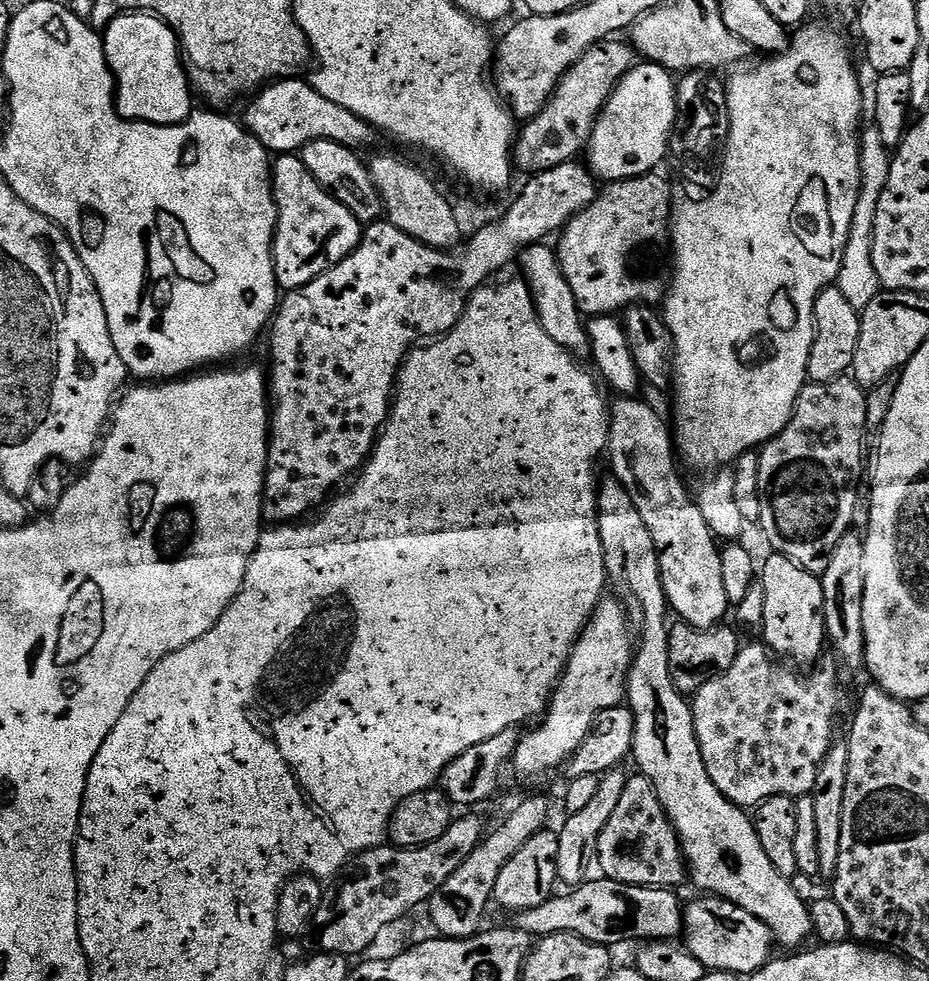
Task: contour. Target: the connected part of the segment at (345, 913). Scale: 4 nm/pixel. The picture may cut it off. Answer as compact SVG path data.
M464 816L453 819L452 825L438 838L429 844L423 844L420 848L398 848L395 846L381 846L371 848L360 853L353 860L348 861L344 871L340 873L338 879L329 887L324 894L324 901L318 906L318 910L312 919L310 929L311 935L316 935L316 948L321 952L338 954L355 958L363 957L368 947L387 930L391 924L396 924L407 912L412 912L416 907L427 905L432 897L440 891L440 888L470 858L472 851L480 845L484 839L486 829L484 820L480 816Z

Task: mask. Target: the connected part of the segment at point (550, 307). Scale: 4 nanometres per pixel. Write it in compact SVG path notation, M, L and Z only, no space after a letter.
M541 242L523 249L518 257L521 272L519 275L528 286L532 305L536 308L536 316L540 320L542 330L546 330L546 334L550 334L550 338L554 338L558 346L562 346L570 355L584 362L590 356L586 320L576 304L574 290L570 290L570 282L566 282L562 274L559 255L553 249L551 252L548 246L547 243Z

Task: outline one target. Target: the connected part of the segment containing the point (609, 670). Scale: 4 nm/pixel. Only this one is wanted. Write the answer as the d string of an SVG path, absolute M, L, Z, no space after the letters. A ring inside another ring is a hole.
M601 599L600 604L588 620L588 625L580 631L580 637L572 648L568 664L564 667L564 674L560 677L556 691L544 713L542 722L537 723L533 732L528 732L519 737L516 754L514 757L514 768L524 776L540 776L551 768L559 769L571 760L572 755L582 746L582 742L591 734L592 725L603 712L611 708L621 707L626 700L626 689L628 687L628 672L632 669L632 658L634 655L634 632L628 629L630 616L625 605L619 599Z

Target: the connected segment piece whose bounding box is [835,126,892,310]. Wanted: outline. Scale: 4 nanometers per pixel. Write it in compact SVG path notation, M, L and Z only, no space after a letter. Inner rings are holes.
M865 127L860 132L860 193L858 194L858 206L854 206L854 222L850 226L850 238L846 242L846 254L842 254L842 266L835 282L835 287L842 290L846 302L850 302L850 306L854 306L857 310L870 306L870 302L874 302L874 298L882 290L878 270L874 270L874 258L872 257L874 214L878 214L878 198L882 198L882 190L886 190L891 165L890 150L882 142L876 127Z

